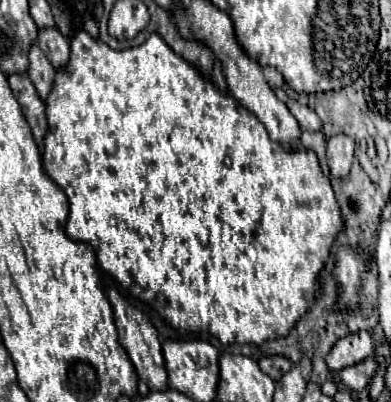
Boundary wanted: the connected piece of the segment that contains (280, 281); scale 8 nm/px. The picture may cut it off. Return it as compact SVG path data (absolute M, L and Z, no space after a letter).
M80 30L72 38L70 46L70 64L68 68L56 72L54 88L46 100L48 136L44 140L44 170L64 190L70 202L66 234L72 240L90 244L96 252L100 268L112 274L134 296L148 302L174 328L190 332L208 330L222 344L262 344L288 336L290 330L306 316L306 310L314 306L320 290L320 272L328 262L332 242L344 226L334 188L322 174L316 154L300 146L296 146L296 150L286 150L282 144L272 142L266 128L254 114L250 118L250 112L232 94L222 94L210 78L200 74L196 66L174 54L174 50L170 50L158 34L152 34L142 46L112 50L108 44L96 42Z

